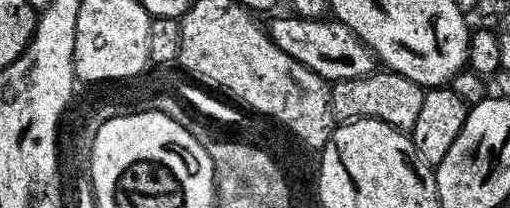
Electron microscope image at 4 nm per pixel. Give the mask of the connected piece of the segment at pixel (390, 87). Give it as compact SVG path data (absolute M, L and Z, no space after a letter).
M375 69L370 75L359 79L342 79L333 84L330 89L330 108L335 120L349 121L351 119L379 119L400 131L409 132L416 125L416 116L420 114L420 105L424 105L426 91L416 81L408 81L400 73L389 69Z

